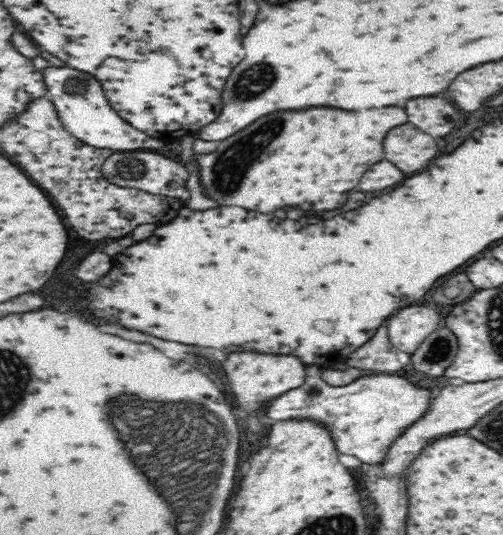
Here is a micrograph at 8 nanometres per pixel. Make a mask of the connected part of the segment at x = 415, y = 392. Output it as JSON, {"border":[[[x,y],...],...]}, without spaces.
{"border":[[[318,363],[307,365],[304,384],[267,400],[261,406],[262,417],[269,423],[296,417],[306,417],[318,423],[324,423],[332,431],[332,436],[336,438],[336,444],[338,444],[336,447],[342,454],[356,456],[362,463],[373,465],[381,463],[388,452],[389,446],[397,438],[400,438],[414,422],[418,422],[428,415],[428,410],[432,406],[432,400],[434,399],[432,390],[412,384],[404,376],[392,376],[392,374],[378,374],[366,371],[359,374],[354,382],[346,386],[336,387],[330,386],[322,380],[321,375],[327,369],[328,367],[321,366]]]}

